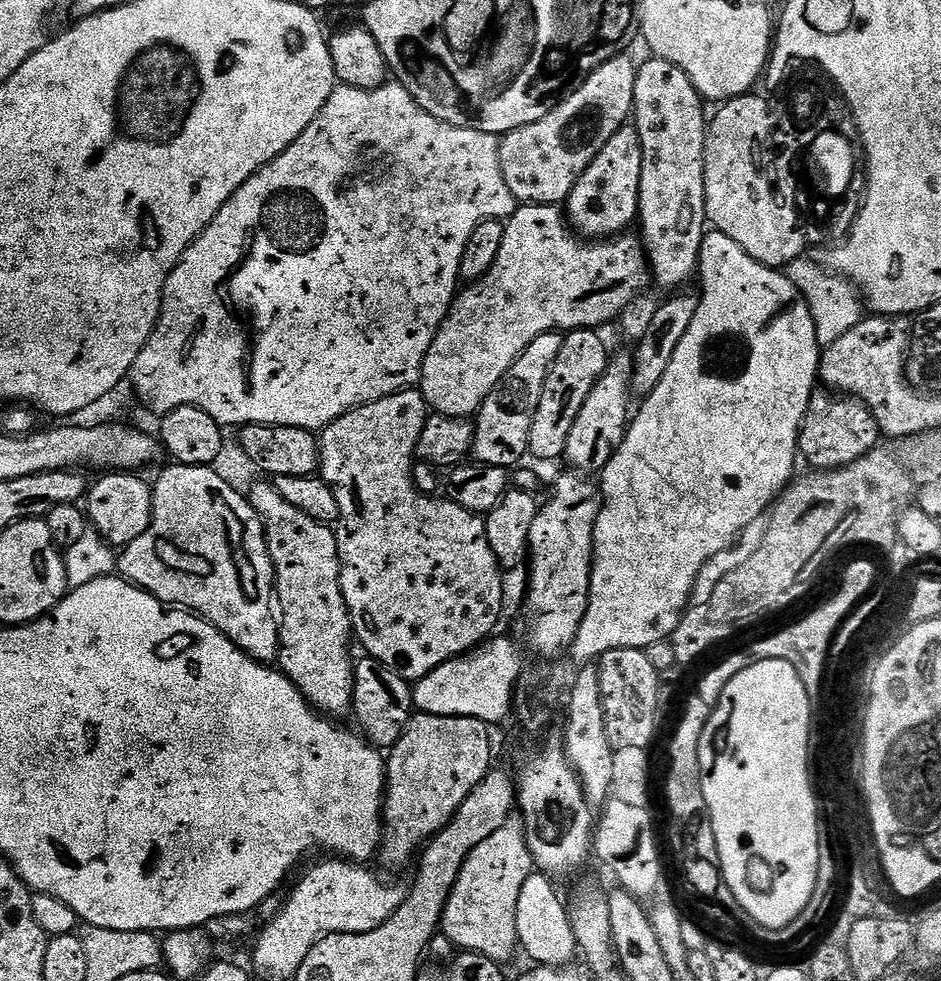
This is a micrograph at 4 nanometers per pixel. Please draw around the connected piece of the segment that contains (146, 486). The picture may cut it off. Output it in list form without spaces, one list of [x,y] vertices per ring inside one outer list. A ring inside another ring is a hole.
[[[112,470],[101,475],[97,484],[93,483],[86,493],[86,515],[91,527],[102,537],[107,544],[112,545],[117,550],[127,548],[134,538],[142,538],[152,521],[152,484],[144,481],[140,474],[133,474],[128,470]]]

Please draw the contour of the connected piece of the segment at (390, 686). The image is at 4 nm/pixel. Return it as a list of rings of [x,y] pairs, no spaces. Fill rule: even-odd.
[[[364,658],[361,664],[359,661],[355,665],[354,675],[356,681],[352,687],[352,712],[360,723],[359,731],[377,749],[391,749],[414,715],[413,685],[394,670],[390,670],[390,666],[371,658]]]

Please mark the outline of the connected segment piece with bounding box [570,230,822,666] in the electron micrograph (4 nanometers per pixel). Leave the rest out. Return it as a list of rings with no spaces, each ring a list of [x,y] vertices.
[[[715,230],[704,233],[698,284],[699,280],[704,287],[704,293],[699,293],[700,305],[694,314],[694,322],[690,322],[686,334],[682,334],[682,342],[678,342],[678,350],[674,350],[674,358],[670,358],[670,366],[666,366],[662,382],[658,382],[658,386],[654,386],[654,390],[643,397],[641,404],[644,405],[641,406],[640,413],[637,416],[635,413],[631,417],[624,441],[618,446],[614,458],[610,458],[610,462],[598,476],[598,484],[602,489],[602,503],[594,526],[592,581],[588,595],[588,609],[570,649],[570,655],[580,666],[599,661],[600,657],[610,650],[619,648],[646,650],[654,642],[669,639],[672,633],[681,627],[682,617],[693,599],[696,581],[700,579],[704,565],[721,550],[727,549],[729,547],[727,544],[732,539],[733,543],[763,512],[769,511],[776,497],[794,479],[792,471],[796,468],[796,460],[798,461],[800,428],[804,424],[804,415],[812,393],[818,388],[822,351],[808,303],[783,271],[767,268],[762,262],[750,258],[750,254],[746,254],[746,250],[742,250],[742,246],[734,242],[734,238],[726,238],[726,234]]]

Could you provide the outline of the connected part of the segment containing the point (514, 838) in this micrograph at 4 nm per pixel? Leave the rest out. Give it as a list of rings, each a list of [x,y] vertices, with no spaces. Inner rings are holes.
[[[516,818],[510,819],[502,830],[494,830],[486,842],[474,846],[470,858],[466,858],[444,908],[442,932],[457,949],[477,952],[497,962],[510,959],[518,952],[518,894],[522,894],[526,878],[532,875],[534,865],[523,823]]]

